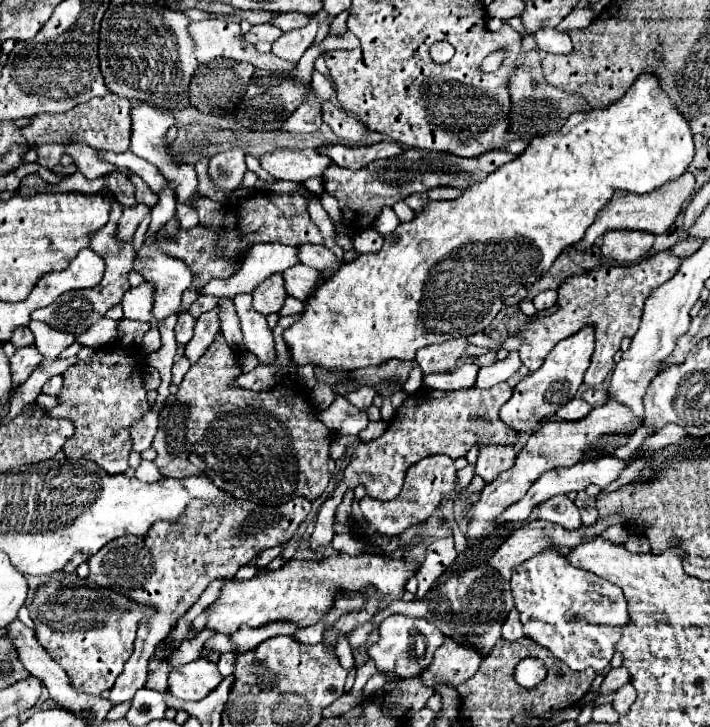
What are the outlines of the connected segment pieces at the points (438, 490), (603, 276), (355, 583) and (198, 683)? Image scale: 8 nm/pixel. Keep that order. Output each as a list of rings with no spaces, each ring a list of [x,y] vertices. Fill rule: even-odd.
[[[441,454],[427,456],[421,462],[413,464],[413,468],[409,468],[409,472],[405,476],[405,484],[395,500],[381,502],[381,500],[373,500],[369,496],[363,496],[359,506],[361,506],[365,522],[369,524],[371,530],[385,534],[385,536],[399,536],[407,528],[411,528],[419,522],[425,522],[435,510],[439,510],[441,498],[445,494],[449,494],[451,490],[455,490],[455,482],[457,482],[457,470],[455,470],[453,460],[449,456],[441,456]]]
[[[671,250],[657,252],[649,258],[643,258],[635,264],[625,266],[599,266],[585,274],[575,274],[563,280],[557,288],[557,310],[553,314],[535,314],[525,326],[519,326],[517,336],[521,338],[519,356],[521,362],[535,372],[541,368],[545,356],[555,348],[557,342],[575,334],[584,326],[595,328],[595,352],[591,356],[591,366],[585,372],[587,386],[599,386],[611,374],[615,362],[613,354],[619,350],[619,344],[625,336],[635,336],[645,298],[663,282],[675,276],[681,266],[681,258],[673,256]]]
[[[363,552],[357,556],[331,554],[323,560],[293,558],[293,560],[287,560],[285,566],[281,566],[275,572],[257,574],[255,578],[243,580],[243,582],[227,580],[219,600],[205,610],[207,626],[227,636],[237,632],[243,624],[249,624],[249,628],[261,628],[269,622],[291,622],[295,626],[313,626],[335,606],[335,600],[339,600],[343,594],[351,598],[357,598],[357,596],[365,598],[367,602],[357,612],[345,614],[325,628],[323,644],[329,644],[331,648],[335,648],[339,636],[349,638],[353,630],[357,630],[359,626],[363,626],[373,618],[373,614],[381,608],[385,600],[397,598],[417,570],[419,570],[417,560],[409,560],[409,558],[395,560],[387,554],[369,554],[369,552]],[[369,586],[373,586],[375,590],[367,592]]]
[[[199,658],[169,674],[169,692],[181,700],[201,700],[217,688],[221,680],[223,676],[217,670],[217,664]]]

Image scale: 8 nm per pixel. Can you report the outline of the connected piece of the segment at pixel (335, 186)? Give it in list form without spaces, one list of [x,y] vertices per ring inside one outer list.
[[[407,148],[403,154],[399,154],[395,158],[375,160],[361,170],[349,170],[349,168],[341,168],[337,164],[331,166],[325,172],[325,192],[337,198],[343,218],[359,218],[359,220],[363,218],[363,226],[369,228],[375,222],[375,218],[379,216],[383,206],[393,206],[395,202],[405,200],[411,194],[427,192],[427,190],[439,188],[439,186],[467,190],[469,184],[475,184],[477,180],[485,180],[485,176],[489,176],[499,166],[503,166],[515,158],[517,158],[517,154],[511,154],[507,150],[485,152],[485,156],[477,156],[477,158],[461,158],[461,156],[443,154],[443,152]]]

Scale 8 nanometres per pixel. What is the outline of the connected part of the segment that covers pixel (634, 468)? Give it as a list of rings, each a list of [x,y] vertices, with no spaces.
[[[636,460],[635,462],[631,463],[630,466],[622,472],[618,480],[602,489],[601,493],[610,493],[619,489],[623,485],[633,482],[638,478],[639,470],[641,470],[642,467],[643,462],[641,462],[641,460]]]

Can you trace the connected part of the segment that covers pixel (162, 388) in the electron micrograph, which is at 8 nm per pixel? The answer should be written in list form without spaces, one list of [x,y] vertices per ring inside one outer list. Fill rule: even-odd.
[[[171,315],[158,324],[161,335],[162,346],[159,351],[152,353],[148,357],[148,365],[153,366],[161,376],[161,384],[157,389],[158,396],[152,409],[159,412],[170,395],[169,386],[171,385],[172,366],[177,350],[177,342],[174,335],[174,327],[177,316]]]

